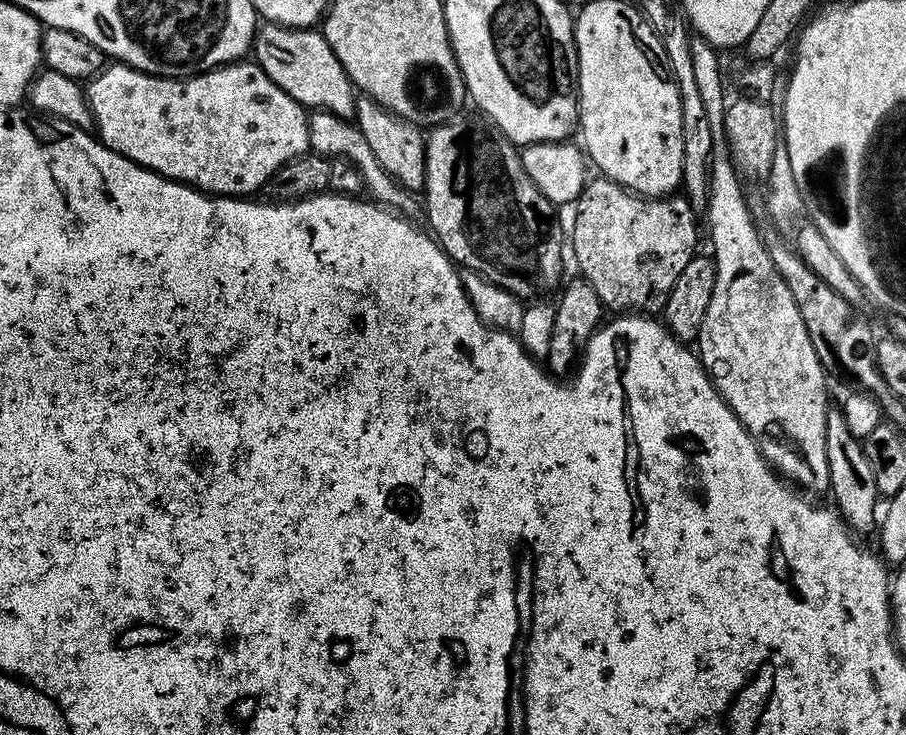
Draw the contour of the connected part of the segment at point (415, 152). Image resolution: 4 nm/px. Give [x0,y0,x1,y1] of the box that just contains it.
[354,95,426,190]

